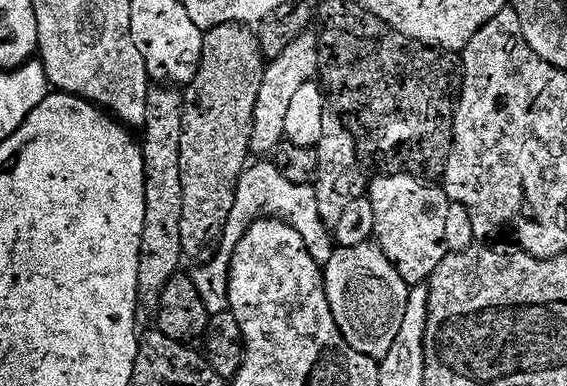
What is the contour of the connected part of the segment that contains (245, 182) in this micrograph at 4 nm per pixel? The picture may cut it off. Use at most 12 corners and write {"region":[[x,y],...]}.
{"region":[[272,162],[238,180],[218,253],[193,273],[211,316],[230,307],[232,254],[257,220],[291,224],[325,266],[336,251],[311,185]]}

